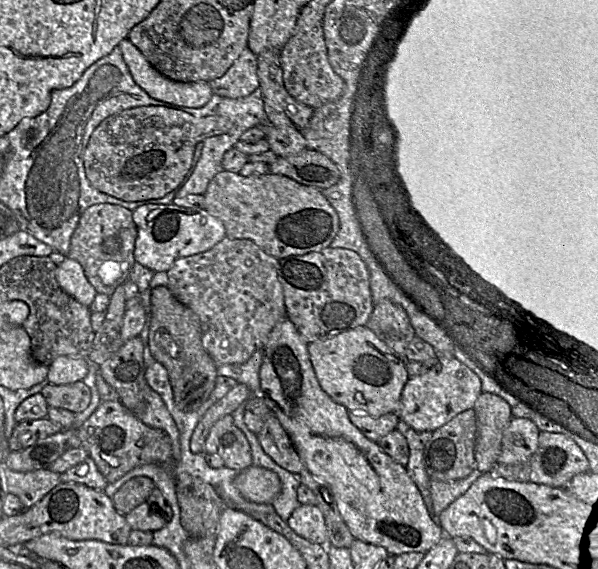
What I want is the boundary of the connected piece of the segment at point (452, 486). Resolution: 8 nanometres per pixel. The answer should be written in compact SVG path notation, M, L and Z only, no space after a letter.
M476 469L466 478L459 480L431 480L430 493L433 513L436 515L440 514L454 500L463 495L480 475L482 475L482 473Z

